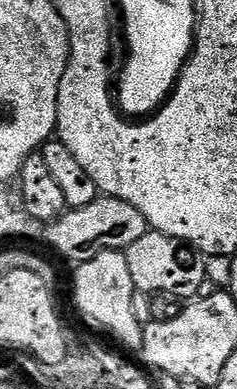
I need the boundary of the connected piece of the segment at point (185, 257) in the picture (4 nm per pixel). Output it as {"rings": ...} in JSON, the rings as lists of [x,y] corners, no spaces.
{"rings":[[[147,230],[140,241],[132,241],[124,254],[128,261],[128,273],[132,273],[135,292],[142,294],[143,291],[146,295],[175,295],[181,301],[190,301],[203,290],[202,283],[204,287],[207,282],[207,255],[191,243],[184,243],[181,239],[168,237],[159,231]]]}

